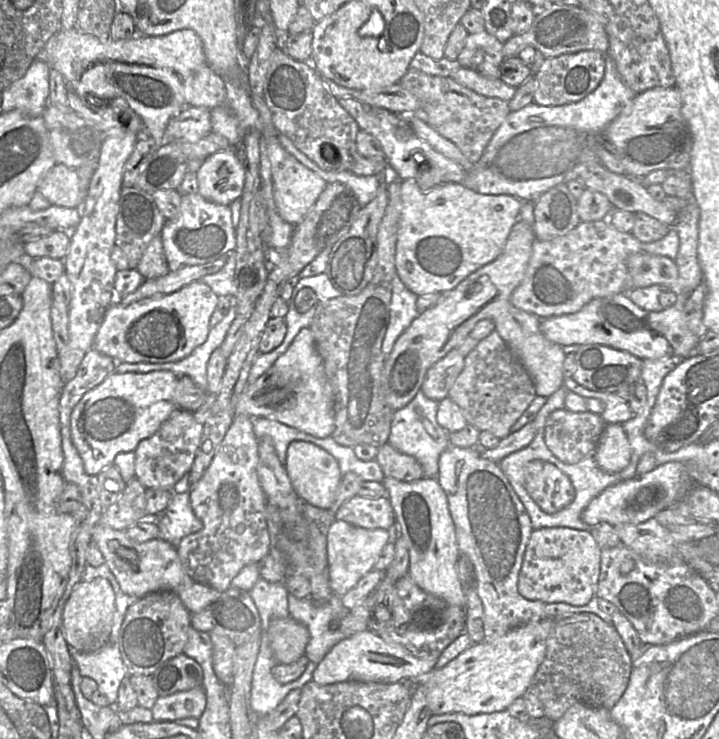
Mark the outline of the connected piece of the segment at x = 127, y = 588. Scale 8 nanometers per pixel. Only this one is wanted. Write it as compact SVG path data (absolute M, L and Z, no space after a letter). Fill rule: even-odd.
M98 523L93 528L91 542L97 546L121 590L127 595L141 599L164 590L179 593L194 582L183 569L176 546L160 538L138 543L132 541L123 530Z

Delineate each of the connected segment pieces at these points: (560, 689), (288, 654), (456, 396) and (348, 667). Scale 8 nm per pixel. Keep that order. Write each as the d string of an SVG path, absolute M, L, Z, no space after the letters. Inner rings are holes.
M593 613L554 617L546 654L529 691L543 704L545 718L555 723L574 704L610 710L627 688L632 660L612 623Z
M292 617L273 619L267 634L278 664L289 665L305 655L310 639L309 631L306 626Z
M496 330L465 357L465 366L448 395L461 408L468 424L500 439L511 433L513 424L536 396L530 374Z
M369 629L358 632L337 643L318 664L312 681L318 685L359 681L377 683L398 683L425 677L436 665L438 659L421 660L403 646L386 643Z

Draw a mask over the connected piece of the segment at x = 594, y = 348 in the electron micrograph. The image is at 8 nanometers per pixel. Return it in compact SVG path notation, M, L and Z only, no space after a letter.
M600 344L580 345L575 361L577 369L572 379L592 391L615 393L641 380L643 360L627 351Z

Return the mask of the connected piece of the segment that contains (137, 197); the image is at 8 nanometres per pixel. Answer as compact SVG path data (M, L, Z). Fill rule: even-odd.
M122 188L115 225L115 246L127 257L130 269L137 265L150 241L162 231L166 219L160 213L152 195L140 188Z

